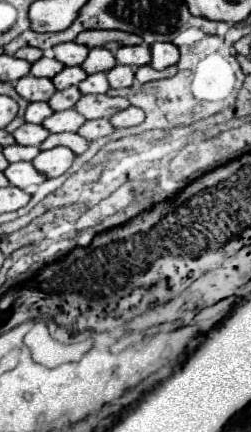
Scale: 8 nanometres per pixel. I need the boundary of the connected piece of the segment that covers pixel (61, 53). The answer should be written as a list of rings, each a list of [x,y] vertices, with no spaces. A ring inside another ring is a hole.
[[[75,41],[59,43],[53,47],[53,51],[55,51],[55,59],[61,61],[63,65],[81,65],[85,61],[85,57],[89,55],[89,47],[79,45]]]

